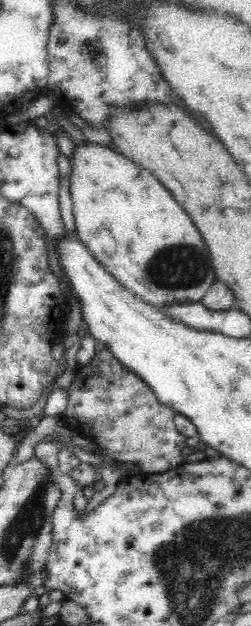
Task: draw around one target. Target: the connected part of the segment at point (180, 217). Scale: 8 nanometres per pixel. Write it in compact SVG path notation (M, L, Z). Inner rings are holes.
M76 145L70 160L69 186L73 215L79 240L92 256L144 302L157 308L160 305L184 305L202 302L214 285L215 271L200 233L186 215L186 211L170 197L170 193L154 179L154 175L120 153L102 145Z

